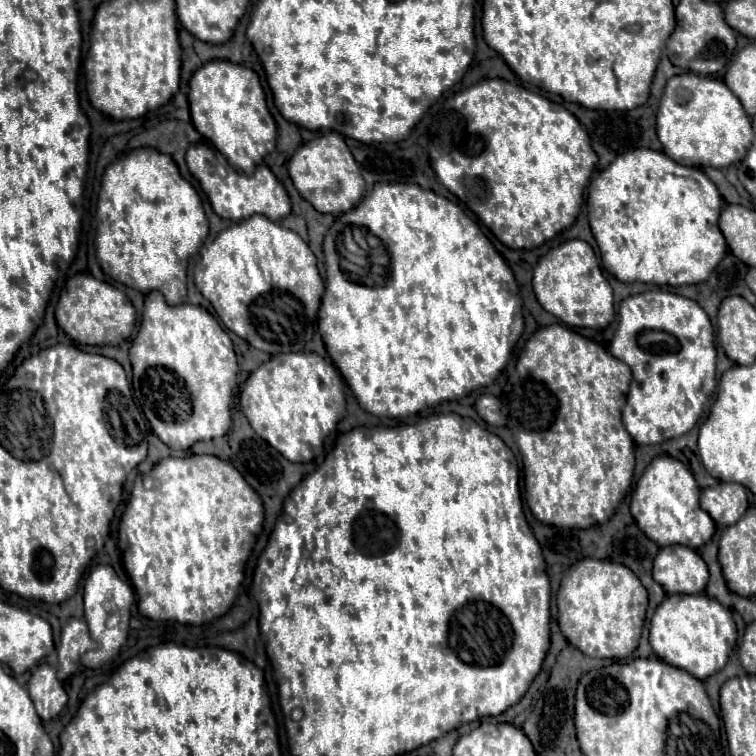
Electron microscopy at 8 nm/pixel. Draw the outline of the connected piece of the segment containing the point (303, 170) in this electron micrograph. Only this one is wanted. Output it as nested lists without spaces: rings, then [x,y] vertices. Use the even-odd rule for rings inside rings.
[[[326,133],[314,141],[300,145],[290,159],[288,171],[300,195],[310,201],[320,213],[340,215],[344,211],[350,211],[362,199],[364,179],[340,133]]]

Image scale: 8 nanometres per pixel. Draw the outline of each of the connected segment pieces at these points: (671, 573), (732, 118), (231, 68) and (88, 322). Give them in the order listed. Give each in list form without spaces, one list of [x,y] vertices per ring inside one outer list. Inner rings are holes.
[[[686,545],[662,547],[654,559],[652,575],[666,593],[702,593],[708,583],[704,559]]]
[[[694,73],[668,79],[656,115],[656,129],[664,153],[676,163],[690,167],[702,165],[722,169],[742,161],[754,139],[750,117],[726,83]]]
[[[226,59],[204,63],[190,79],[188,102],[198,133],[204,135],[234,169],[252,175],[256,165],[276,149],[277,126],[268,110],[258,75],[252,69]]]
[[[76,273],[66,281],[66,287],[56,305],[56,321],[78,345],[120,345],[126,341],[136,323],[136,311],[124,291],[98,281],[88,273]]]

